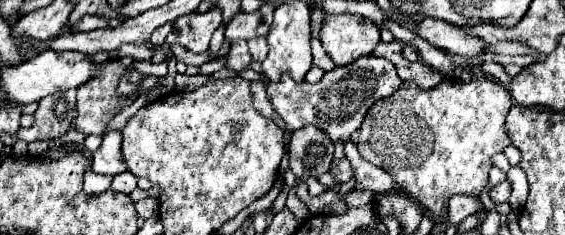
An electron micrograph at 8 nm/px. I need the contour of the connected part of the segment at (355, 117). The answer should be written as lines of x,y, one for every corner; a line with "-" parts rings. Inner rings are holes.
359,56
351,66
335,66
327,72
317,84
295,82
291,74
283,74
279,82
267,84
267,98
273,110
283,118
289,132
295,132
303,126
317,126
323,130
331,142
347,142
355,130
361,128
361,122
367,110
381,98
391,96
403,80
397,74
393,62
375,56

